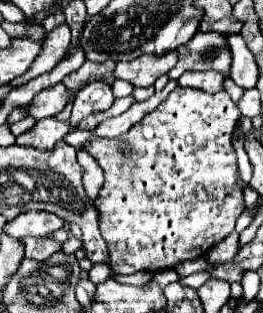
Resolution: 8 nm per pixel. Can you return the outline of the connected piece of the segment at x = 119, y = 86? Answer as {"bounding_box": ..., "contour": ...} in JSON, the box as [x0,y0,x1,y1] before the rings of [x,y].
{"bounding_box":[111,79,133,99],"contour":[[[117,79],[117,81],[111,85],[111,89],[113,89],[113,95],[115,95],[117,99],[119,99],[119,97],[127,97],[127,95],[133,93],[133,85],[127,83],[127,81],[121,81],[121,79]]]}

